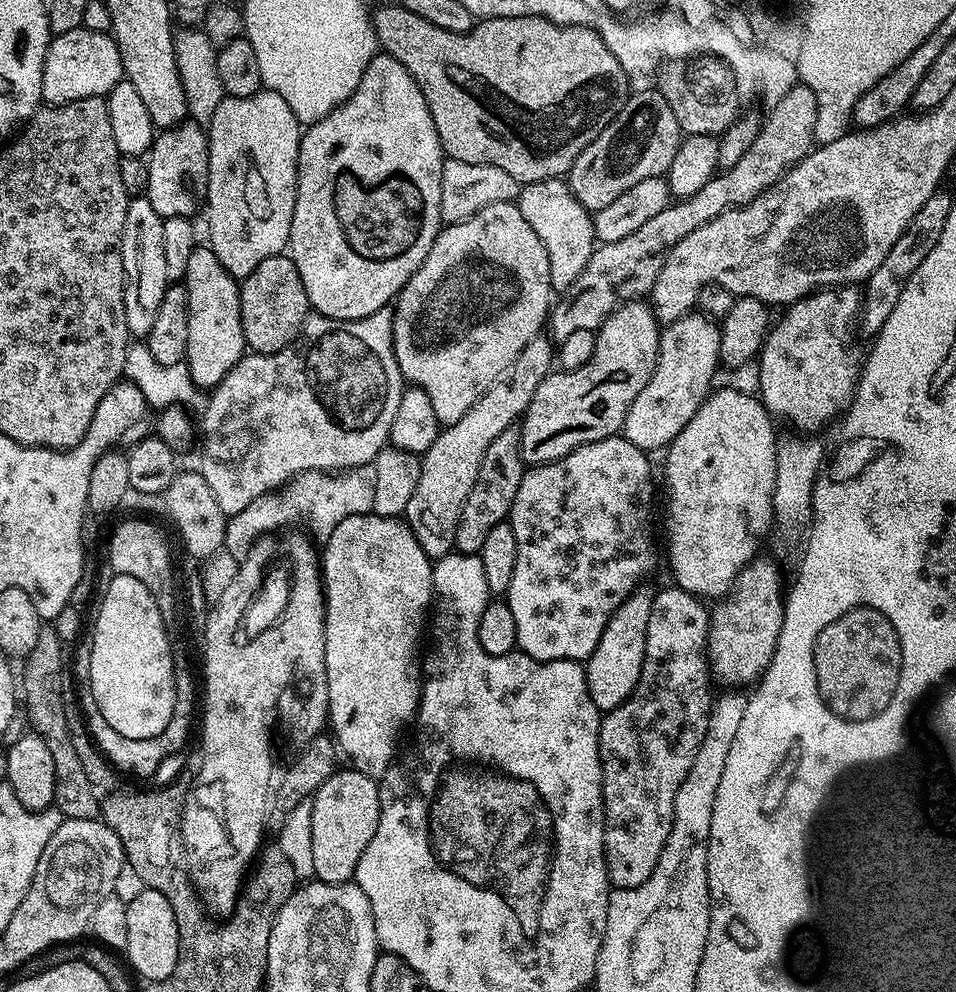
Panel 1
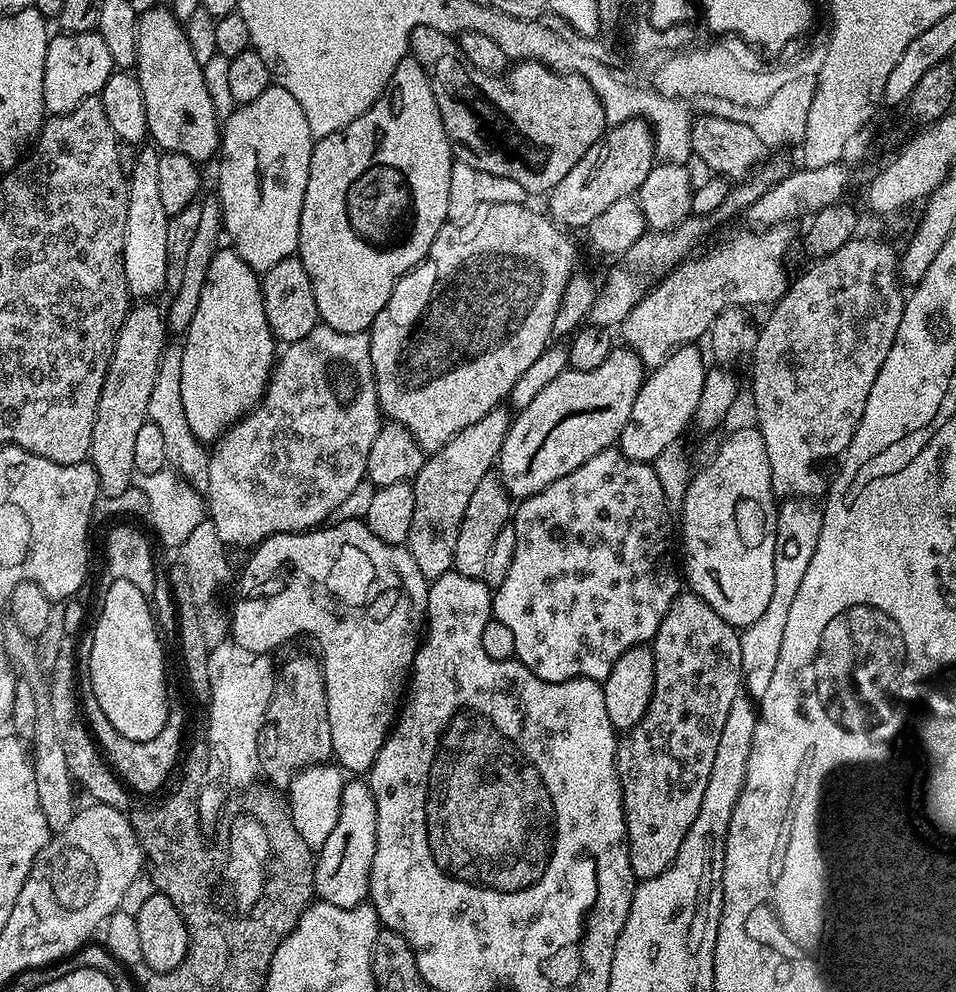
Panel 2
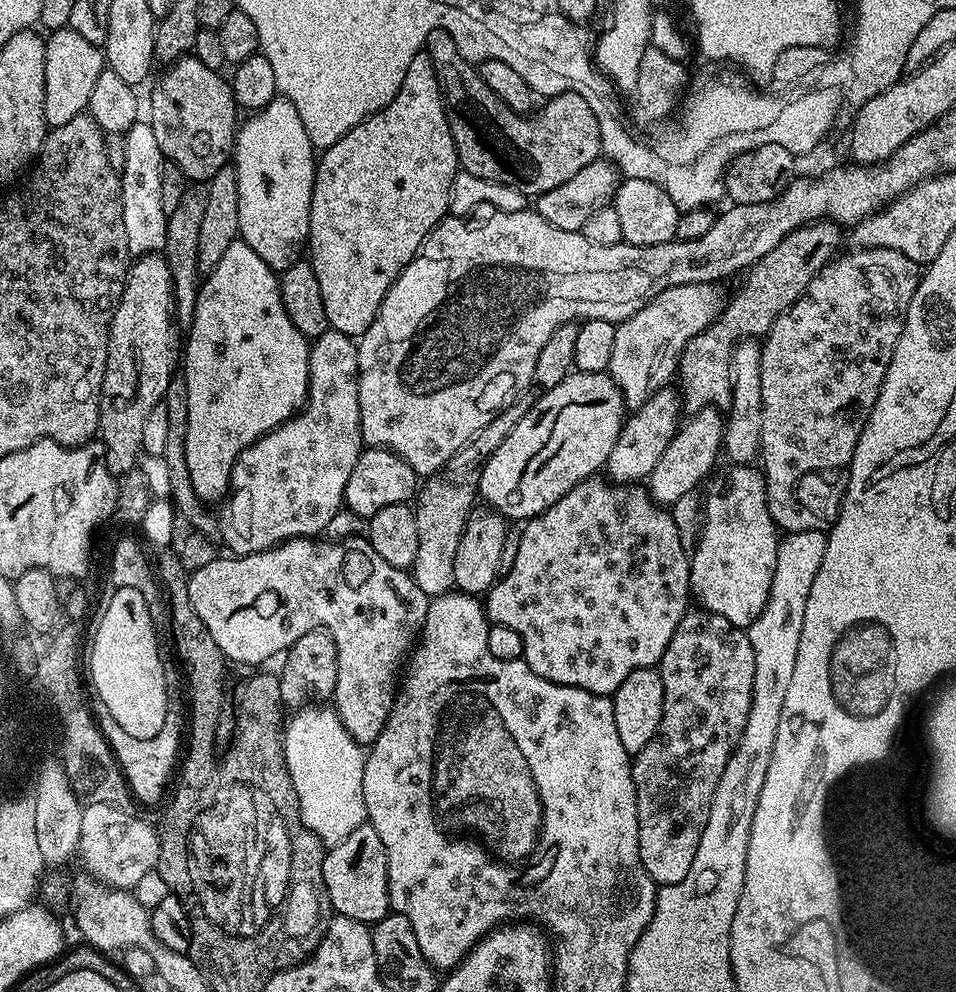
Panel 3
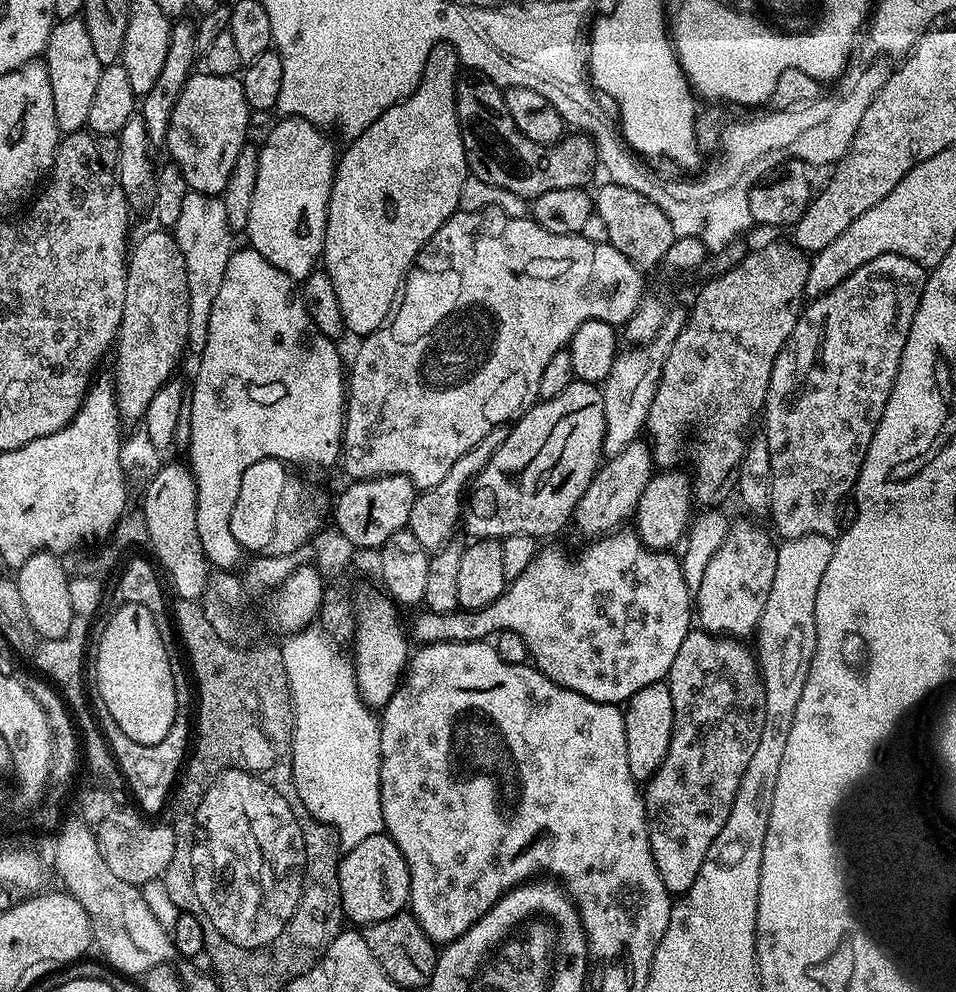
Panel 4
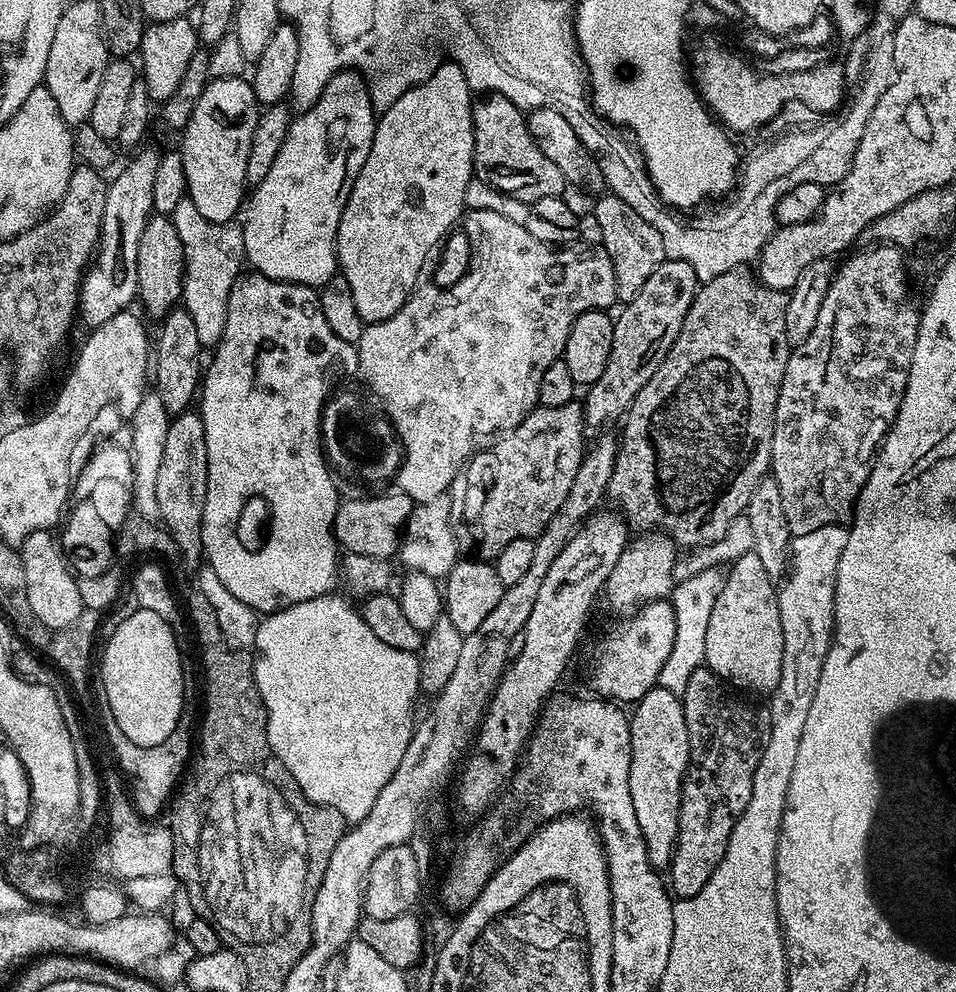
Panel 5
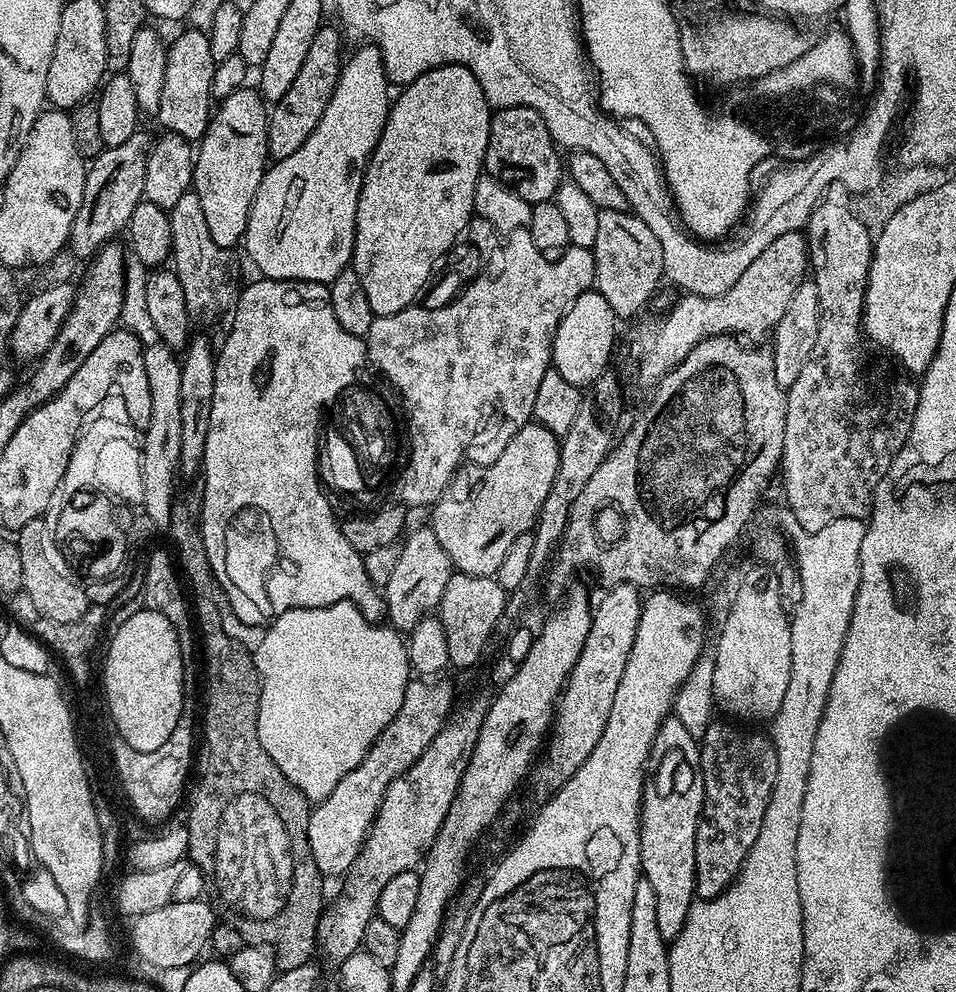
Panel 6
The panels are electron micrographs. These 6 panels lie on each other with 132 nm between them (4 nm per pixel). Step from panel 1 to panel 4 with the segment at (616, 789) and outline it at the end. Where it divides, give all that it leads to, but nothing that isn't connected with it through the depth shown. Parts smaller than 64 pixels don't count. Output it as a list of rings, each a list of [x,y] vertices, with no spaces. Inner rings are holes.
[[[690,631],[682,638],[682,647],[666,677],[670,702],[674,702],[672,737],[666,758],[646,782],[642,795],[654,866],[658,866],[658,874],[669,894],[679,894],[694,886],[694,878],[698,878],[698,870],[702,870],[702,862],[706,862],[706,854],[730,814],[738,782],[742,782],[750,757],[758,750],[758,738],[762,738],[762,726],[766,722],[764,677],[760,675],[757,657],[744,644],[747,643],[731,636]]]

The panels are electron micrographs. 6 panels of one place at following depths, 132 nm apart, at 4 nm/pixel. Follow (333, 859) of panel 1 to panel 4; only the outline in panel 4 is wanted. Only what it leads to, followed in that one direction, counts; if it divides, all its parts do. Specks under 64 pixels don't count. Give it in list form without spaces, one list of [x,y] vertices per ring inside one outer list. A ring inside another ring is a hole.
[[[379,832],[374,834],[370,838],[366,838],[362,842],[358,842],[358,846],[347,849],[341,855],[340,858],[340,869],[338,870],[338,882],[340,883],[340,904],[344,907],[345,917],[352,923],[352,921],[358,923],[355,925],[363,926],[366,924],[373,924],[378,921],[385,921],[386,918],[393,917],[394,914],[405,911],[409,907],[408,895],[410,894],[410,870],[408,869],[408,863],[406,858],[402,854],[402,850],[398,850],[398,846],[393,842],[391,836],[385,834],[384,832]]]

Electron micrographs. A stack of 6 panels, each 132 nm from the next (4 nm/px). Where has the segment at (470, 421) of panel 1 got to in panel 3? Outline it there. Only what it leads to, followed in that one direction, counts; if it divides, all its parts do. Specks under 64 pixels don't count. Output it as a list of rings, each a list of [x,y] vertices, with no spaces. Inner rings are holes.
[[[432,478],[428,484],[419,489],[418,501],[420,505],[415,505],[414,511],[418,522],[418,554],[416,561],[412,563],[410,575],[415,580],[416,585],[426,593],[428,597],[443,596],[446,592],[453,591],[454,585],[454,554],[458,554],[458,542],[462,542],[462,530],[466,530],[468,516],[474,511],[474,505],[478,500],[478,488],[475,483],[455,484],[452,480],[440,480]]]

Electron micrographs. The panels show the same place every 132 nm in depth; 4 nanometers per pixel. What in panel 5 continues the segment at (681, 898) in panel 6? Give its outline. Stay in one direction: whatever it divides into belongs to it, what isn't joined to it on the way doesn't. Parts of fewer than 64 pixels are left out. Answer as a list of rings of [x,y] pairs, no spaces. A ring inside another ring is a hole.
[[[657,686],[650,689],[641,700],[635,701],[633,708],[636,709],[631,709],[628,721],[630,726],[630,799],[634,801],[634,815],[638,818],[642,838],[646,840],[646,854],[650,854],[650,862],[657,870],[664,870],[671,863],[677,834],[680,794],[684,785],[684,776],[688,773],[689,764],[692,763],[684,701],[677,693]]]

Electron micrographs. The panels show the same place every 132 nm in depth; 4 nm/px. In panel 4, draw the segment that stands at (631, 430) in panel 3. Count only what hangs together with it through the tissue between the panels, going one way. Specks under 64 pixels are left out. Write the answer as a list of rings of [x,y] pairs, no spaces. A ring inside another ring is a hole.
[[[643,439],[630,442],[622,450],[622,454],[609,457],[601,463],[592,475],[590,486],[586,486],[586,494],[576,503],[574,528],[584,538],[599,538],[615,532],[621,527],[624,519],[631,517],[638,506],[638,498],[642,498],[642,490],[646,490],[654,475],[654,461],[651,447]]]

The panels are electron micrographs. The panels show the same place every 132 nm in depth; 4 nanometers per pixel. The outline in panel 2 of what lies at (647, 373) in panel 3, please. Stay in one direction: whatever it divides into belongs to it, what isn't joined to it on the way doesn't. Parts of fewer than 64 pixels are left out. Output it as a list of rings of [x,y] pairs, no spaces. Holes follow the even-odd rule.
[[[777,226],[763,230],[747,230],[729,238],[725,244],[709,250],[705,256],[688,258],[677,264],[630,310],[630,314],[619,325],[618,332],[624,335],[623,343],[635,352],[644,363],[645,369],[651,370],[662,366],[666,358],[682,344],[690,344],[707,337],[708,327],[727,308],[748,308],[752,304],[771,306],[782,299],[790,283],[788,268],[784,265],[784,255],[788,252],[788,243],[792,240],[791,227]]]

